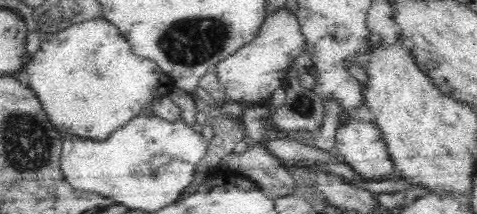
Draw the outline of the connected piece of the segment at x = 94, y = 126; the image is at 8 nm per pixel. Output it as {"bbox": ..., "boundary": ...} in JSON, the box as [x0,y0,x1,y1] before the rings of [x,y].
{"bbox":[25,17,166,141],"boundary":[[[104,17],[81,21],[62,31],[45,34],[40,49],[25,66],[25,71],[28,72],[30,87],[42,102],[47,118],[58,127],[56,130],[59,133],[76,131],[72,135],[95,141],[106,139],[110,131],[114,133],[118,127],[124,127],[130,119],[139,116],[142,109],[151,107],[152,102],[162,93],[166,94],[164,86],[160,84],[163,72],[160,66],[148,58],[136,55],[118,27],[114,27]]]}

